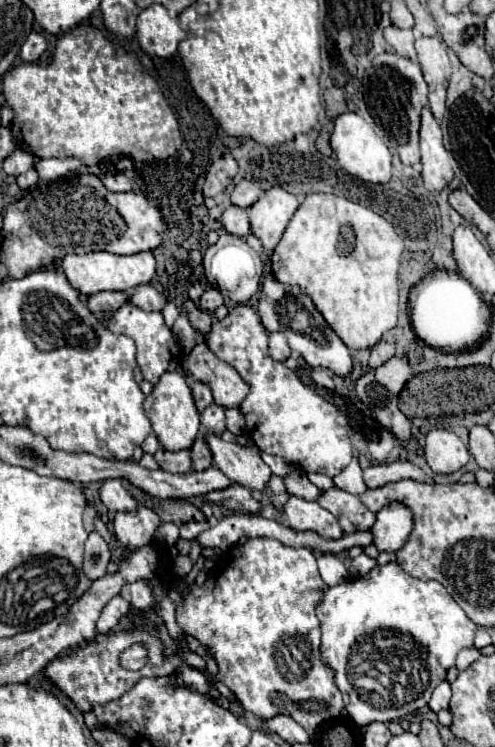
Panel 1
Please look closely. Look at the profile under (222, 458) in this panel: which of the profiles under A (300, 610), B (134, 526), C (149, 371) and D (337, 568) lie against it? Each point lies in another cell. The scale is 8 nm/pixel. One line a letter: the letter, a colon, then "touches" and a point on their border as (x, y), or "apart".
A: apart
B: apart
C: apart
D: apart

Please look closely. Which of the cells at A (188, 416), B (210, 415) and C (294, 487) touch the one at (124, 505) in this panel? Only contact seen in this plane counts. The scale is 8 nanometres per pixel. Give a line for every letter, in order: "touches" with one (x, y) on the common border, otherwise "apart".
A: apart
B: apart
C: apart

